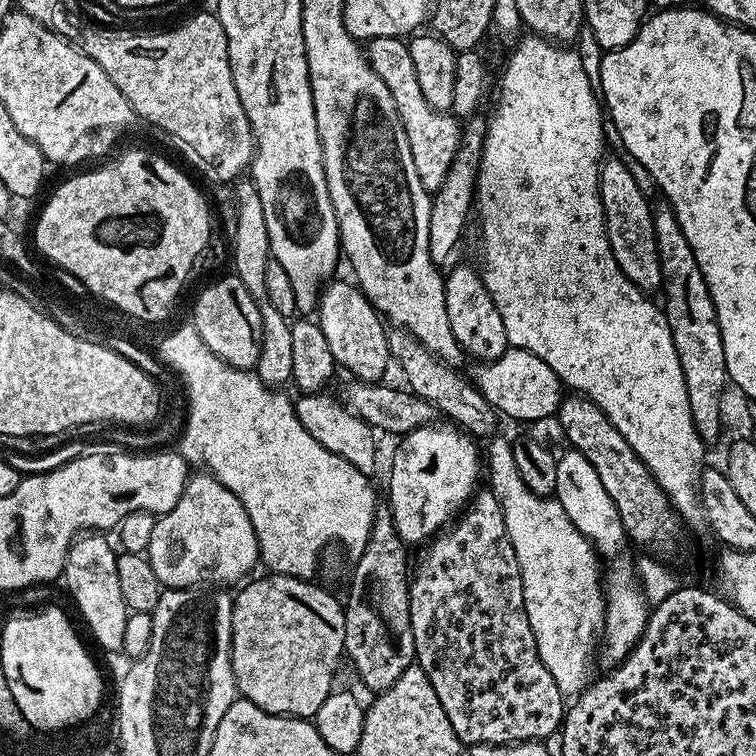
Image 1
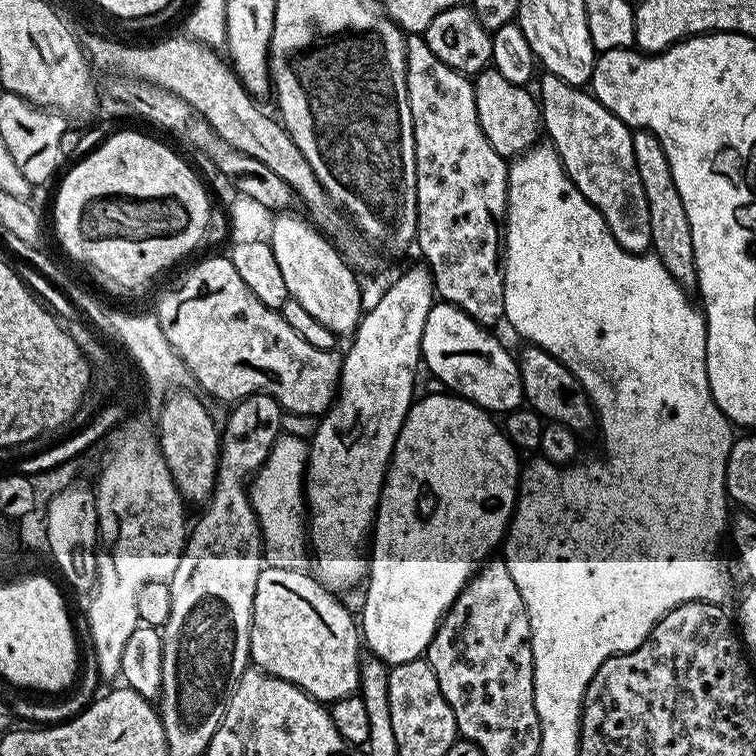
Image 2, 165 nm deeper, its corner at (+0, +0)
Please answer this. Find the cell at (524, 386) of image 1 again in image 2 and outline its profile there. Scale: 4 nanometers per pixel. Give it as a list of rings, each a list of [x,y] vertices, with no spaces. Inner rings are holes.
[[[443,302],[433,303],[430,314],[426,318],[426,330],[422,330],[422,346],[420,355],[425,369],[429,368],[442,383],[445,384],[449,393],[463,396],[465,400],[476,404],[489,414],[507,414],[521,407],[525,403],[524,391],[522,390],[522,378],[520,366],[515,355],[512,356],[500,345],[496,336],[491,336],[485,325],[474,322],[470,314],[458,310],[452,304]]]

